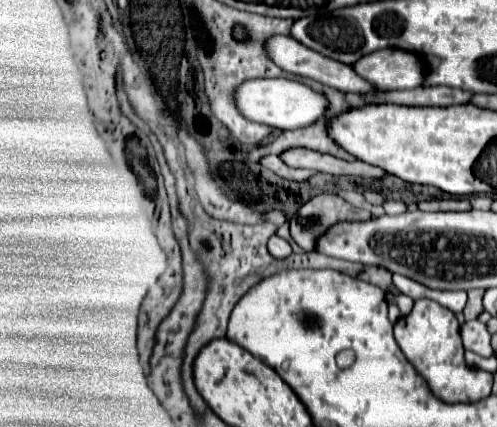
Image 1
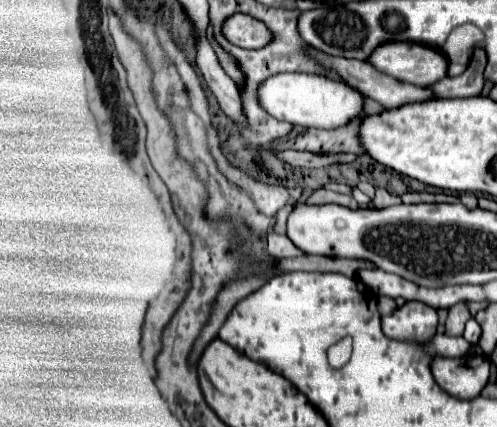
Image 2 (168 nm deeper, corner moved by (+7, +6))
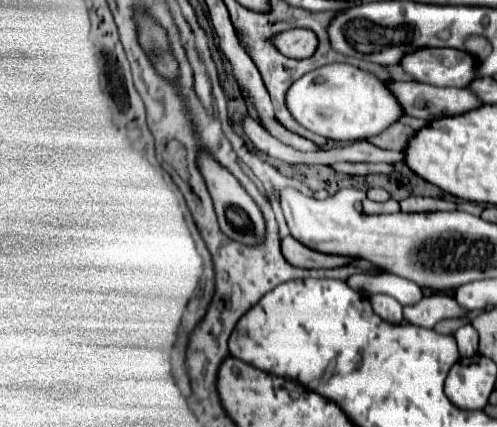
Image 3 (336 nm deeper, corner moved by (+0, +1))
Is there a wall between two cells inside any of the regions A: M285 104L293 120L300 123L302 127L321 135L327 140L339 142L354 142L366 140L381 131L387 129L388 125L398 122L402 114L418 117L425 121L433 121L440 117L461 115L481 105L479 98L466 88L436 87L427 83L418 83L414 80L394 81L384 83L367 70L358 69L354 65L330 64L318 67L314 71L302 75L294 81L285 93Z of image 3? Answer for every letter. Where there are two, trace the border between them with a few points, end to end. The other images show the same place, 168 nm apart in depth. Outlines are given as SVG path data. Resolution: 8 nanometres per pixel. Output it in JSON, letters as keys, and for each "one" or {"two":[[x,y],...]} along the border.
{"A":{"two":[[385,82],[387,90],[403,113]]}}

